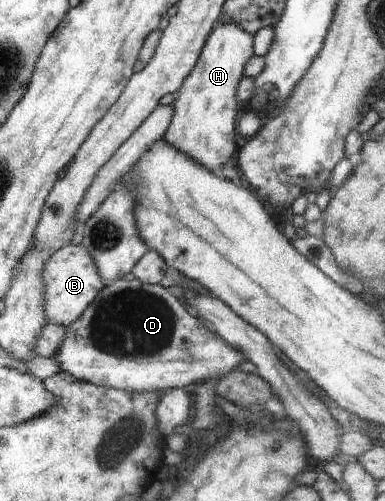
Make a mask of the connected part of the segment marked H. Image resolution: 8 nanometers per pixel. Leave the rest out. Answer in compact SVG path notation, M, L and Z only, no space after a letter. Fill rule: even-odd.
M219 22L197 68L185 81L175 102L176 113L165 140L211 172L227 166L239 148L237 127L246 108L238 97L239 89L249 61L255 56L255 38L249 31L236 23Z

